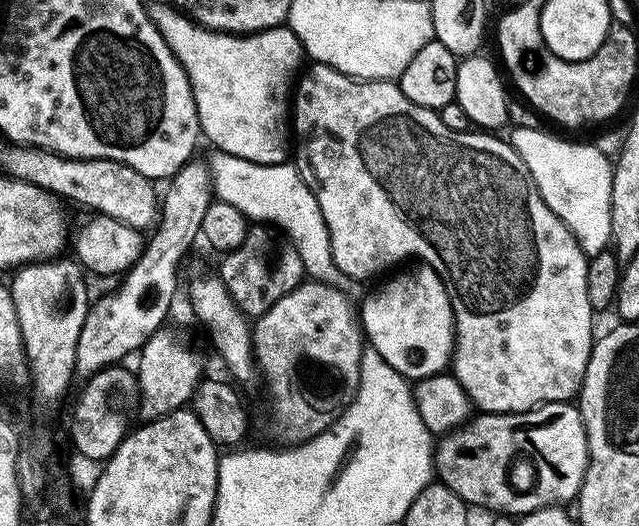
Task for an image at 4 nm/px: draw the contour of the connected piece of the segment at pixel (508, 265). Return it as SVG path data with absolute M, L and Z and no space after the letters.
M321 64L311 65L311 70L297 79L292 94L292 130L298 133L302 143L298 146L296 165L298 173L316 196L324 224L330 222L434 222L430 238L418 238L414 234L414 246L422 250L421 261L431 266L442 277L450 297L450 307L454 313L454 353L452 373L470 397L471 403L479 411L488 414L519 414L533 410L543 402L568 402L577 399L582 381L588 368L590 351L594 348L594 318L596 311L589 306L588 280L586 269L588 256L580 248L577 238L565 224L544 204L524 160L509 141L502 142L490 132L467 132L453 130L444 124L441 113L429 110L404 96L401 85L394 80L359 80L349 78L339 70Z

